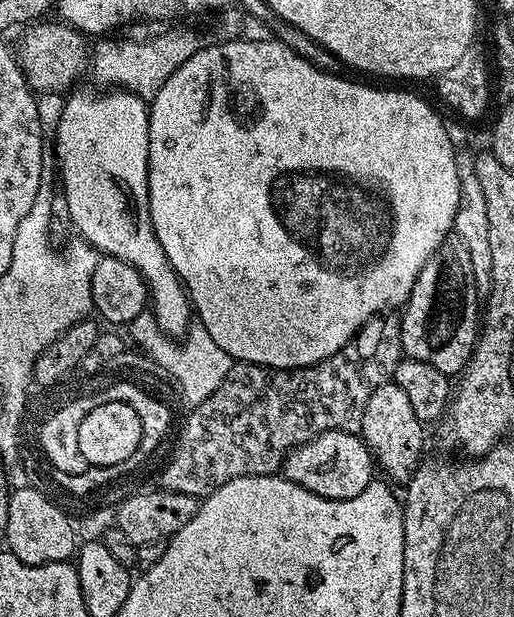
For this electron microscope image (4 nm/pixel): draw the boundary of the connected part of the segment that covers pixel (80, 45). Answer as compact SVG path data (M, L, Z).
M35 23L22 30L23 38L17 45L19 66L23 68L25 79L36 94L60 93L66 94L76 84L75 80L83 73L83 64L89 61L89 45L85 42L84 34L78 29L71 28L66 23L43 25Z

